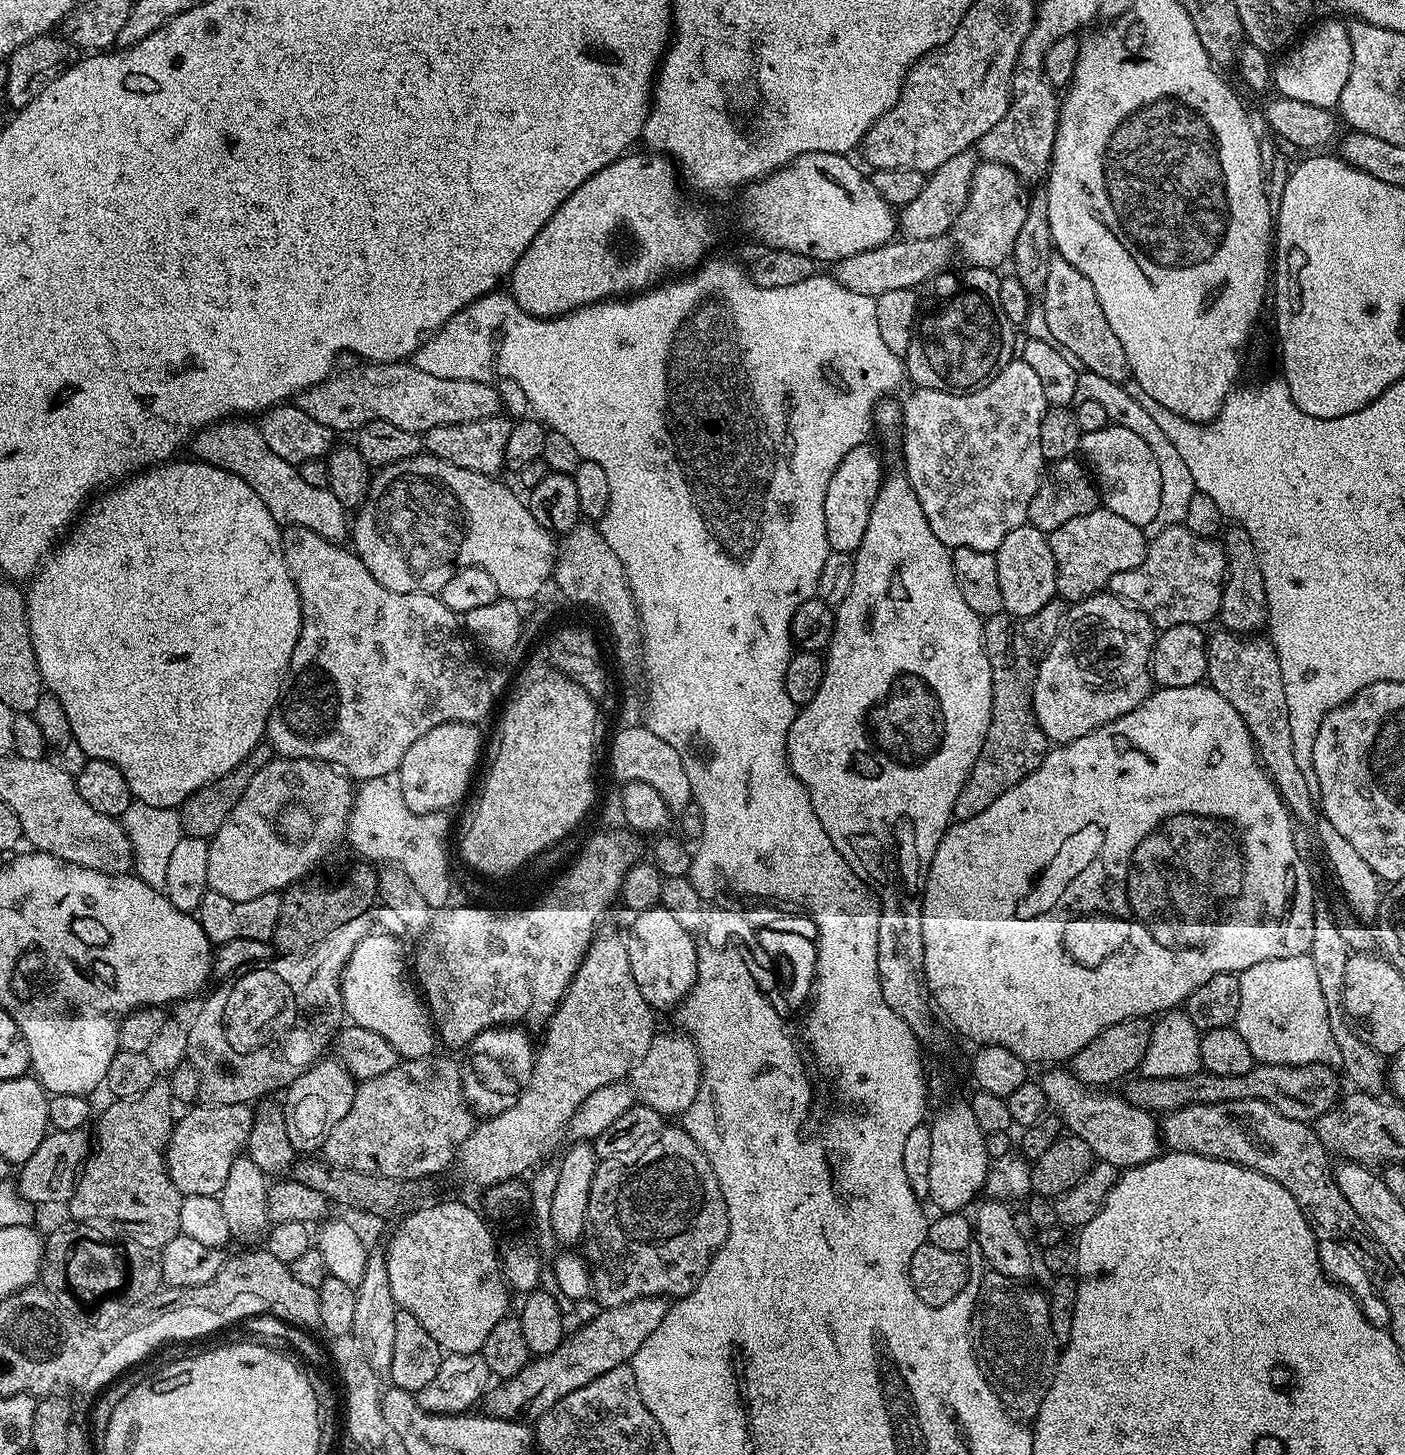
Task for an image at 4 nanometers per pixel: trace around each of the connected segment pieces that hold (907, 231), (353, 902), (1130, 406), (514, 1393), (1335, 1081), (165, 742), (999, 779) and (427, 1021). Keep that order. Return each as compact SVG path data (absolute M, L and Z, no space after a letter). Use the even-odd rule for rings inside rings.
M969 150L950 158L950 162L942 162L942 166L927 173L922 194L918 194L914 202L903 205L899 209L899 235L910 240L932 240L936 236L945 235L966 202L977 163L977 153Z
M356 862L348 872L344 884L308 884L300 882L289 887L280 896L278 922L274 933L274 944L281 953L303 954L314 947L330 930L342 926L342 922L350 922L350 918L365 915L368 907L378 900L376 891L377 869L368 862Z
M1084 370L1077 376L1073 403L1075 405L1086 401L1101 403L1111 425L1133 430L1153 451L1161 475L1161 501L1158 504L1158 513L1157 517L1154 518L1154 522L1147 524L1144 528L1144 536L1151 542L1159 534L1162 534L1166 527L1177 527L1184 522L1188 503L1190 503L1193 494L1196 492L1196 483L1194 478L1191 477L1186 462L1183 461L1179 451L1171 443L1170 438L1166 437L1158 422L1138 402L1135 393L1128 392L1126 389L1125 385L1110 382L1108 378L1104 378L1100 374Z
M663 1296L638 1298L617 1308L604 1308L589 1324L581 1326L577 1332L569 1331L564 1341L548 1356L529 1359L517 1376L501 1379L497 1386L489 1387L483 1401L487 1415L503 1420L535 1422L550 1406L554 1406L566 1394L594 1382L602 1374L615 1368L623 1368L638 1354L638 1346L658 1330L662 1318L666 1318L669 1301Z
M1256 1064L1246 1074L1238 1074L1238 1078L1226 1078L1203 1070L1195 1072L1193 1076L1178 1078L1140 1076L1129 1079L1123 1085L1125 1088L1122 1090L1122 1096L1135 1107L1140 1107L1151 1114L1167 1114L1191 1104L1228 1104L1231 1100L1261 1100L1274 1106L1278 1114L1295 1120L1304 1120L1306 1116L1304 1112L1312 1112L1311 1114L1327 1112L1337 1103L1341 1095L1341 1077L1339 1075L1336 1077L1332 1072L1335 1071L1327 1064L1306 1066ZM1336 1095L1338 1095L1337 1100Z
M173 458L167 462L157 463L155 466L149 467L147 471L141 470L127 477L119 486L109 487L103 494L97 495L85 507L79 517L78 526L73 527L53 547L50 555L41 563L35 575L31 577L30 583L32 585L26 588L28 629L34 646L34 658L38 662L40 679L43 687L62 704L62 708L66 712L66 721L69 722L71 739L76 740L78 745L82 746L82 750L85 751L88 758L111 762L126 778L126 782L130 786L135 799L149 803L150 806L166 808L176 808L183 804L189 796L194 795L202 786L213 784L216 780L221 780L226 774L230 774L230 770L237 768L248 757L250 750L257 748L265 739L268 730L268 716L272 713L272 708L276 705L277 700L280 699L282 685L286 680L288 663L294 654L294 646L298 642L300 631L302 630L302 614L300 613L298 590L290 582L284 582L288 580L288 567L284 565L284 551L282 550L282 538L280 537L282 528L281 525L276 523L276 520L270 514L270 510L262 502L262 498L258 498L258 494L254 494L254 490L250 490L250 486L246 482L242 482L242 478L238 478L218 466L207 464L204 460L195 458L180 459ZM268 576L277 576L284 584L268 584Z
M1057 598L1046 602L1038 614L1009 616L1003 611L983 621L984 653L992 667L992 717L986 742L982 742L982 750L970 770L968 781L958 790L958 802L954 802L952 811L956 820L982 814L994 798L1006 794L1010 786L1018 786L1018 782L1029 776L1048 755L1050 742L1042 734L1032 709L1032 687L1040 659L1048 653L1048 647L1059 634L1065 612L1065 601Z
M376 930L362 938L362 942L354 946L354 954L350 954L350 960L344 967L340 994L344 999L347 1019L357 1028L382 1034L382 1038L394 1046L399 1057L417 1060L437 1051L438 1037L429 1009L422 1003L417 985L410 979L410 968L404 965L404 948L398 937Z

